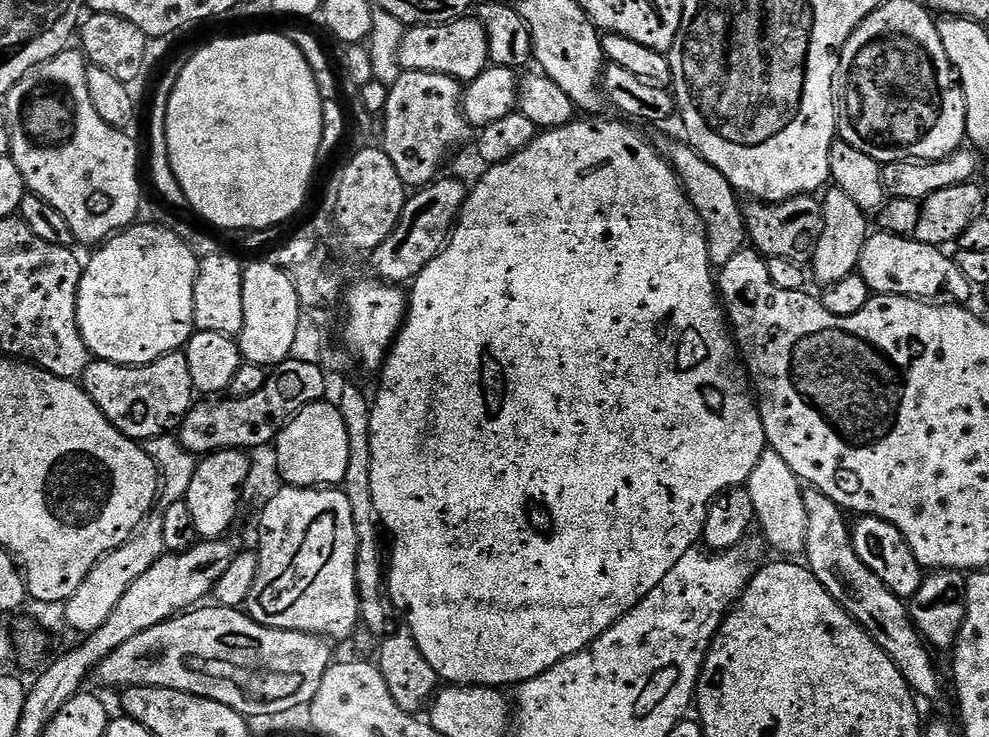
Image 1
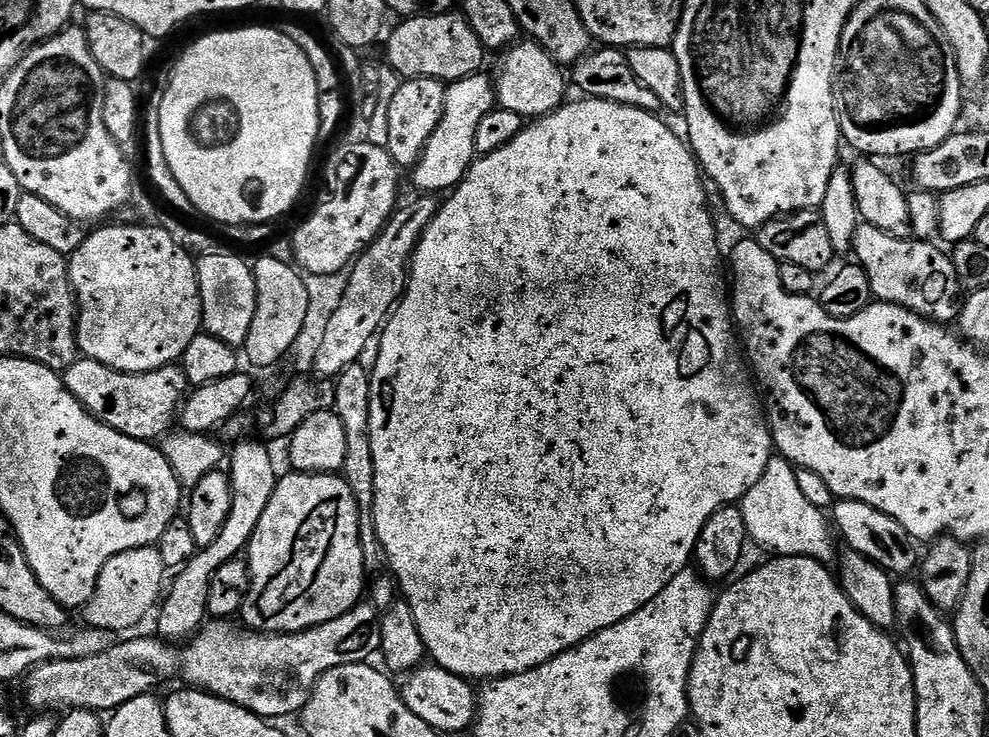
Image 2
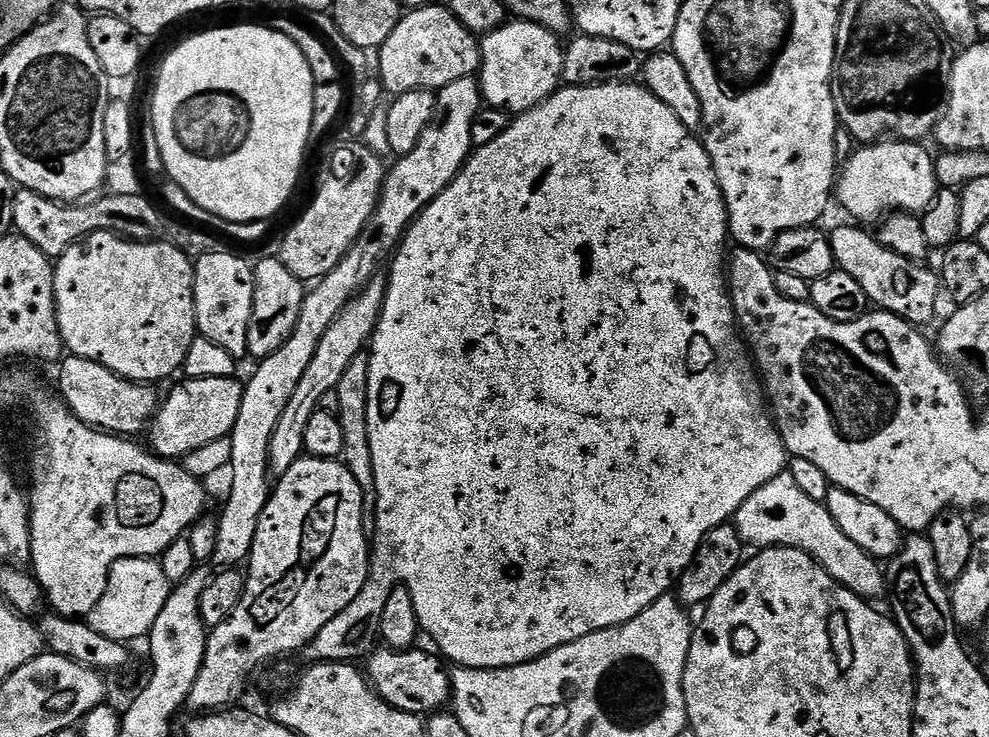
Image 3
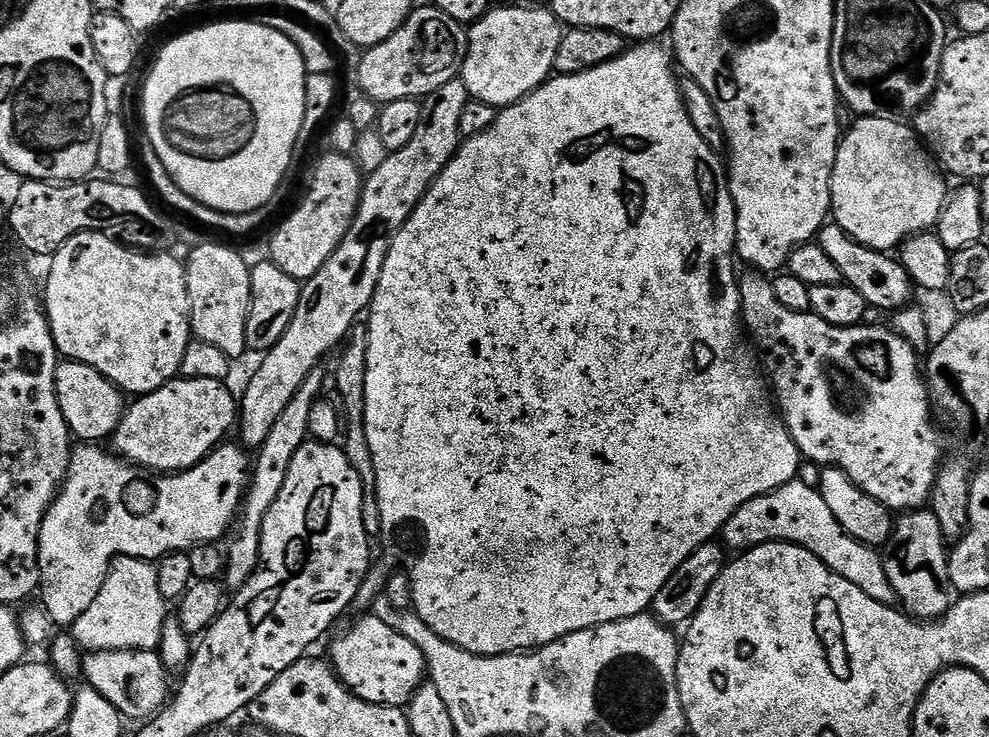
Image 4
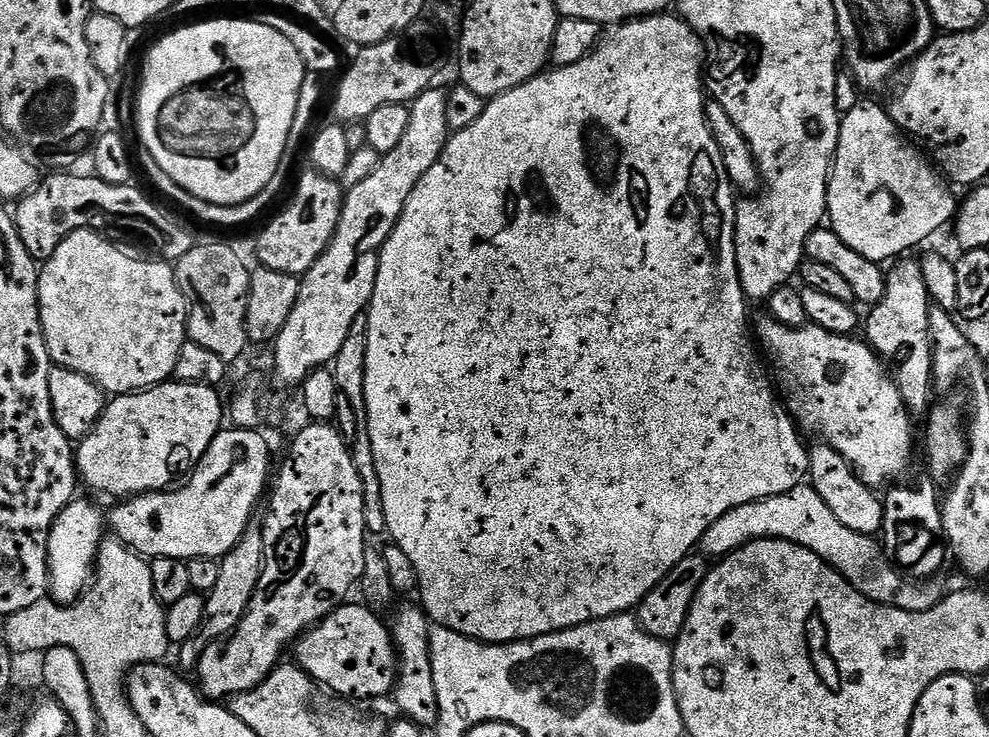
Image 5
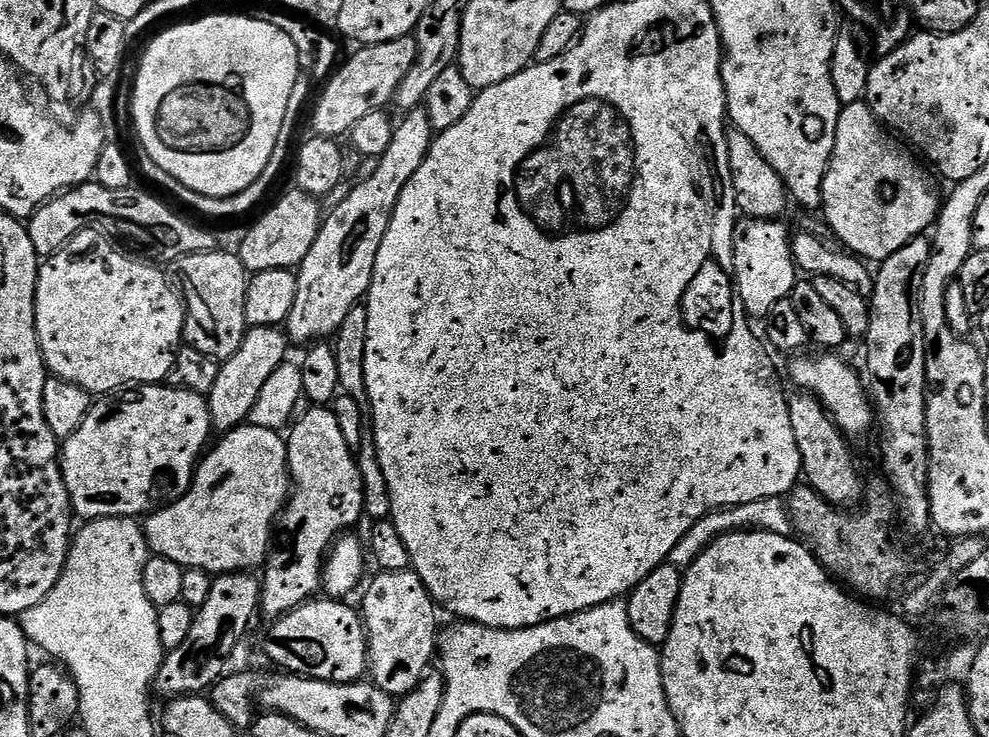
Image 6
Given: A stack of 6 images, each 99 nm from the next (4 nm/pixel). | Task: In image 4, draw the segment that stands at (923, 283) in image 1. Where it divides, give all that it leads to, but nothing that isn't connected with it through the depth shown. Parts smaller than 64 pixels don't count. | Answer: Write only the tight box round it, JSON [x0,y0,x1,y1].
[818,222,914,310]

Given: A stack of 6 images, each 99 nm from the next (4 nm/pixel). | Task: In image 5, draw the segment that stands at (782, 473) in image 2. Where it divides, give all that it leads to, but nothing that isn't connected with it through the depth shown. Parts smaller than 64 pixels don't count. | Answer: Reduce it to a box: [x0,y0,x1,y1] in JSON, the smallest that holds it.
[698,482,946,610]

